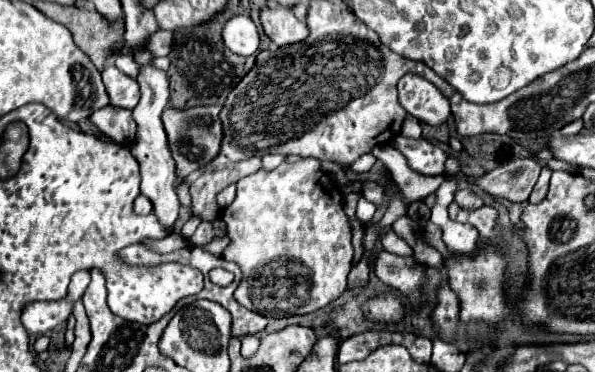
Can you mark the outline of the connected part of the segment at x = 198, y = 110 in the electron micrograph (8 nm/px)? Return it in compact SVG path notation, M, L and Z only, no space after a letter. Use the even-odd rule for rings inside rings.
M196 106L190 110L174 110L166 108L162 112L164 130L168 134L172 158L176 162L176 174L188 176L194 170L200 170L208 162L216 158L222 144L222 122L220 122L220 106Z

